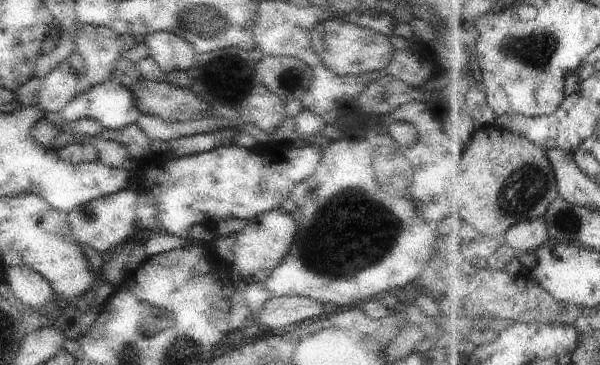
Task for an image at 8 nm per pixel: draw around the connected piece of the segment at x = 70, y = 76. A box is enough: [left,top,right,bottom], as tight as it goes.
[37,59,79,113]

